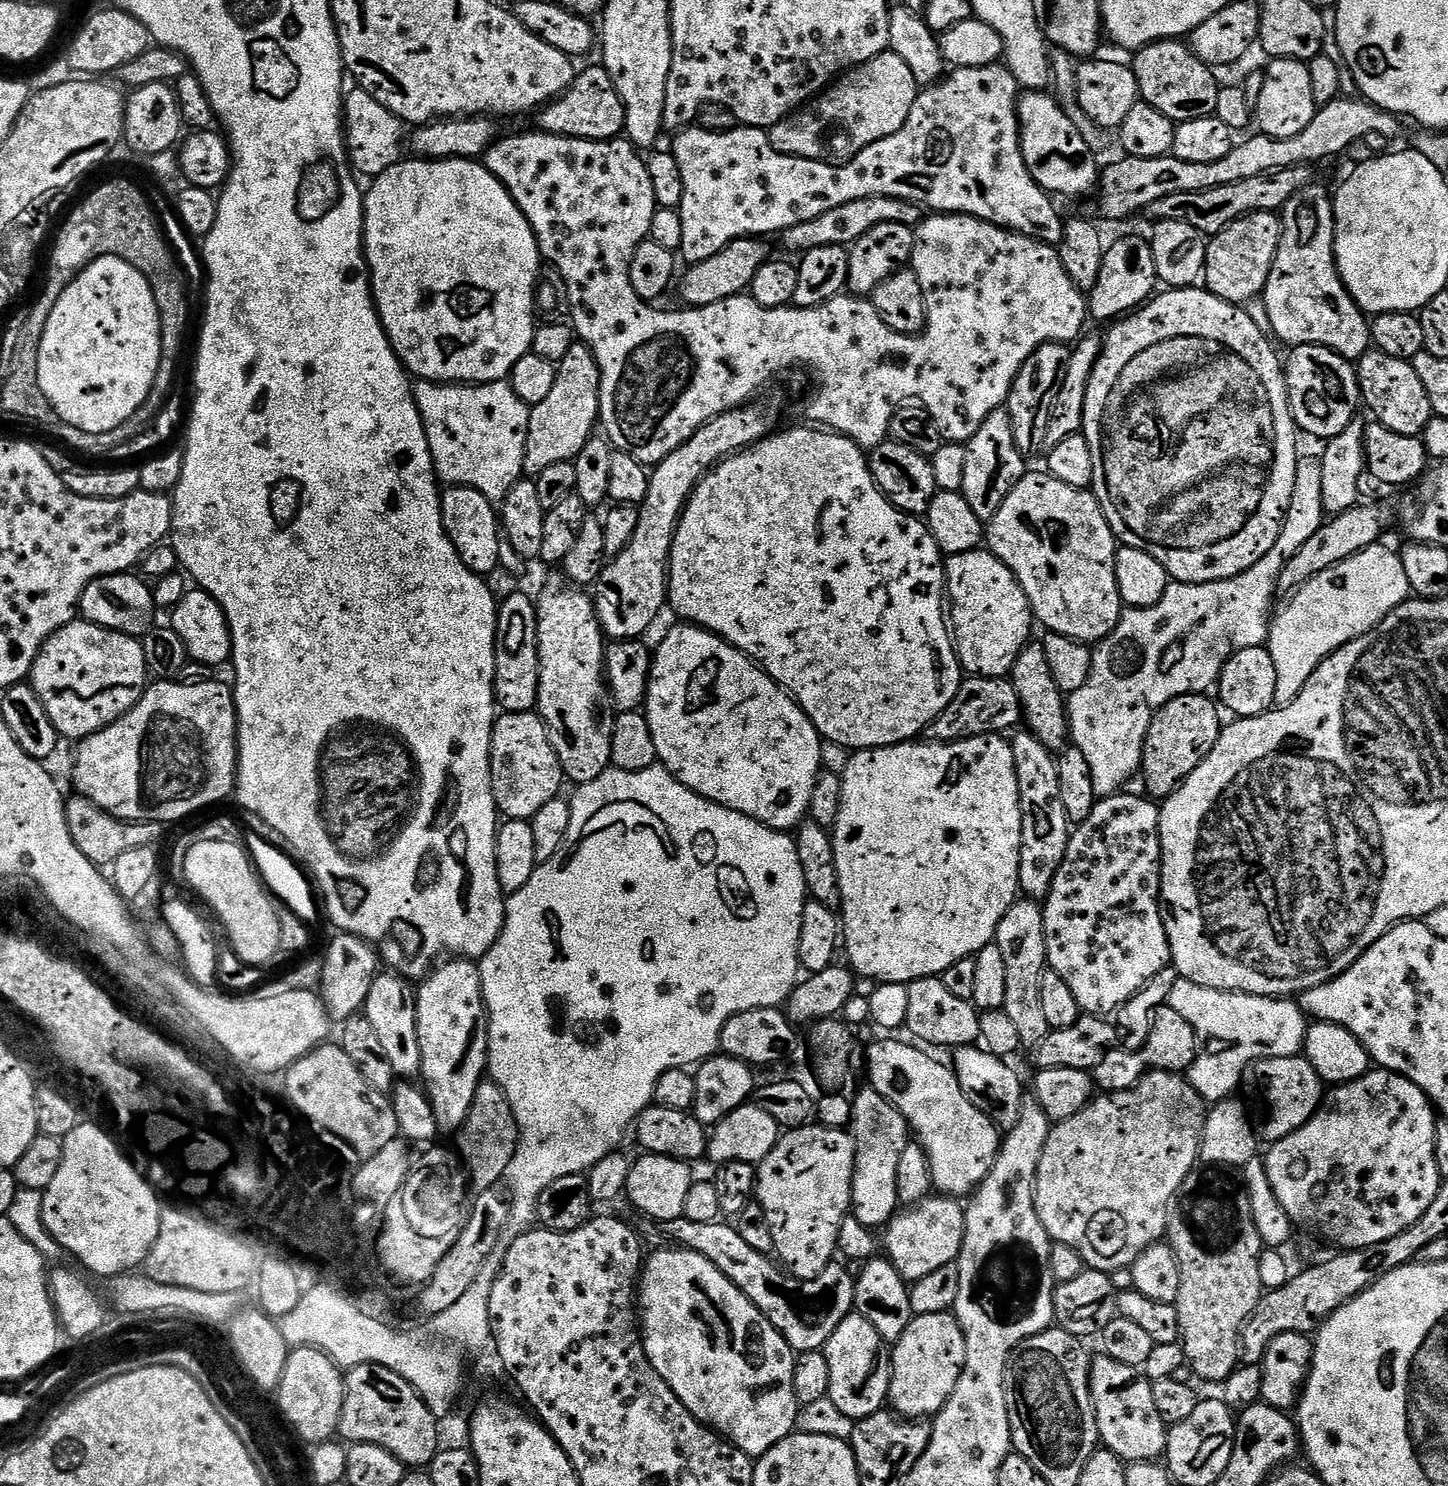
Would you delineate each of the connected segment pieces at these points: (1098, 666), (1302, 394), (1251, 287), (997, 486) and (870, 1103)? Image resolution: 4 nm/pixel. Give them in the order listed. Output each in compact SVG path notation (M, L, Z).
M1305 455L1298 466L1292 512L1295 514L1289 515L1286 527L1280 533L1280 541L1257 564L1250 566L1250 570L1246 570L1241 576L1209 584L1169 583L1168 589L1154 606L1121 611L1115 630L1095 645L1090 678L1086 678L1086 686L1082 686L1082 690L1070 693L1066 707L1071 743L1084 755L1090 766L1090 778L1094 782L1097 797L1117 795L1123 789L1120 787L1135 772L1137 775L1141 771L1144 762L1144 739L1159 708L1179 696L1207 693L1208 687L1211 684L1213 687L1219 681L1220 671L1234 650L1258 648L1267 641L1270 627L1268 611L1272 608L1272 595L1277 595L1278 592L1280 569L1301 541L1316 531L1317 521L1321 519L1319 516L1324 512L1322 474L1319 459L1315 455Z
M1297 344L1289 352L1292 353L1283 361L1284 377L1288 387L1290 410L1296 419L1297 429L1301 433L1309 432L1310 435L1317 436L1320 442L1330 441L1338 434L1342 434L1346 430L1346 426L1353 424L1357 419L1356 411L1362 408L1360 379L1356 377L1355 367L1336 352L1322 346Z
M1251 212L1233 224L1224 228L1217 236L1208 240L1208 253L1204 263L1203 283L1209 292L1231 304L1244 306L1248 300L1259 297L1263 293L1266 282L1270 278L1272 263L1280 245L1280 229L1282 220L1276 212Z
M1006 410L992 412L990 418L986 418L986 422L982 422L971 440L967 441L966 447L966 474L962 478L960 492L966 502L970 502L970 510L974 510L980 520L987 522L994 518L994 514L998 514L1010 490L1014 490L1016 483L1026 474L1026 456L1016 445L1012 416Z
M871 1086L861 1087L852 1100L850 1135L855 1142L855 1174L852 1179L852 1215L866 1228L887 1225L899 1207L897 1168L902 1151L910 1143L910 1129L896 1107Z

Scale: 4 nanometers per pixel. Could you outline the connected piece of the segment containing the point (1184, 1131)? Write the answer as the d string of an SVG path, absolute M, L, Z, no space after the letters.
M1148 1071L1132 1089L1097 1095L1078 1114L1059 1121L1049 1131L1046 1146L1042 1150L1042 1158L1038 1162L1038 1170L1034 1177L1038 1218L1048 1232L1048 1239L1057 1244L1074 1246L1074 1250L1078 1250L1078 1254L1082 1254L1085 1265L1097 1272L1111 1274L1116 1271L1131 1269L1132 1263L1151 1244L1159 1244L1165 1239L1170 1223L1170 1209L1177 1199L1181 1186L1184 1185L1186 1178L1194 1171L1200 1160L1200 1140L1204 1136L1205 1119L1206 1101L1196 1091L1195 1086L1183 1075L1167 1071Z

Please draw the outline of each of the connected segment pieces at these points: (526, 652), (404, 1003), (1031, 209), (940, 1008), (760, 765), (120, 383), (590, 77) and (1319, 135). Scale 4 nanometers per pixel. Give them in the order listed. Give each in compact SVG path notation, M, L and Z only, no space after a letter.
M523 591L499 601L496 614L496 703L504 712L531 712L536 708L540 681L536 606Z
M394 972L385 973L379 973L371 984L364 1015L376 1032L381 1052L390 1062L395 1077L410 1080L421 1071L421 1048L417 1034L417 995L413 985L402 976Z
M997 62L994 64L987 64L986 66L982 66L981 68L957 68L955 70L949 71L947 75L943 77L935 86L928 86L923 89L917 95L916 101L914 102L914 106L910 110L910 118L906 118L906 122L902 126L902 130L898 130L892 136L887 136L886 138L882 138L878 142L874 142L869 148L866 150L862 150L858 153L854 159L849 160L846 164L841 164L839 166L834 164L823 164L822 162L818 162L817 160L807 160L806 158L798 158L797 156L787 156L786 154L782 154L778 150L774 150L770 146L770 142L768 141L765 129L763 128L749 128L747 126L735 126L736 128L732 128L729 132L707 132L706 129L700 128L701 126L689 126L683 131L679 133L680 136L676 141L670 145L670 151L673 156L676 157L676 161L678 162L678 170L682 170L682 190L684 193L682 194L682 202L680 203L680 207L678 209L680 217L682 218L682 242L680 243L680 247L678 249L679 255L682 257L684 255L685 265L691 266L693 264L697 264L698 262L706 262L706 258L714 258L714 254L718 254L718 250L722 250L727 246L730 242L734 242L735 240L743 240L745 238L768 238L768 235L771 232L776 232L776 234L783 234L787 228L790 226L798 226L798 222L810 222L810 218L818 218L818 214L826 214L826 210L834 210L834 206L846 206L846 202L858 202L858 198L874 198L875 196L889 196L890 198L898 198L899 200L908 200L912 204L920 205L921 209L931 210L936 214L963 214L966 216L977 216L979 220L985 220L986 222L990 222L991 224L997 224L999 228L1006 228L1009 232L1021 232L1024 236L1029 236L1031 240L1037 240L1038 242L1042 242L1043 244L1050 244L1053 246L1059 246L1061 242L1064 240L1064 226L1066 223L1065 217L1060 217L1060 212L1056 209L1057 201L1053 199L1049 193L1045 192L1044 189L1039 188L1037 184L1034 182L1034 178L1030 174L1030 170L1026 166L1026 162L1024 161L1024 155L1022 154L1022 150L1020 149L1020 118L1016 114L1016 106L1018 103L1018 85L1016 79L1012 77L1012 72L1008 69L1003 63Z
M927 976L908 985L910 994L906 1010L906 1028L917 1036L921 1045L933 1044L936 1048L967 1048L975 1045L980 1038L980 1012L971 1000L963 1000L946 990L943 979Z
M687 622L677 623L677 628L672 628L660 640L660 645L654 648L652 669L648 675L648 695L642 705L644 717L648 719L650 735L654 738L654 750L657 761L667 768L676 779L682 781L690 790L694 790L702 798L714 801L715 804L726 806L738 814L746 814L767 828L779 832L791 833L800 827L802 821L808 816L810 798L814 794L816 779L822 771L820 760L820 745L822 737L819 730L812 724L812 719L805 714L803 708L749 656L739 652L733 644L727 644L721 636L707 632L705 628Z
M100 256L81 269L77 275L73 275L72 280L64 285L64 292L58 298L58 302L54 304L54 310L51 311L49 321L46 322L41 336L41 345L38 346L38 383L42 388L42 394L46 394L50 406L54 408L63 423L90 434L102 434L115 428L123 428L132 415L148 401L148 395L152 393L152 387L160 369L161 354L160 311L156 305L154 290L150 282L147 281L144 273L135 269L130 262L114 256Z
M602 66L579 73L567 92L535 113L535 127L552 136L573 136L579 140L614 140L624 132L624 103Z
M1337 98L1324 107L1317 107L1314 122L1294 138L1274 138L1255 134L1249 140L1237 143L1218 162L1186 162L1175 154L1162 158L1134 158L1124 156L1116 160L1098 176L1100 192L1100 212L1108 220L1124 220L1135 212L1143 213L1154 202L1170 198L1170 194L1186 194L1214 190L1218 186L1230 186L1230 182L1242 182L1246 178L1258 178L1258 174L1273 172L1279 168L1296 168L1299 164L1316 166L1319 160L1328 160L1339 152L1347 150L1351 144L1359 145L1369 133L1379 133L1396 138L1400 132L1401 121L1386 110L1369 104L1363 98L1344 100Z

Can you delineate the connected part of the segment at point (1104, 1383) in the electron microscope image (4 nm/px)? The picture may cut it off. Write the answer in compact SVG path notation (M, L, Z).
M1100 1354L1092 1360L1092 1377L1088 1387L1092 1389L1092 1405L1096 1411L1096 1421L1100 1431L1100 1444L1107 1451L1113 1452L1119 1460L1133 1464L1156 1462L1167 1453L1168 1428L1162 1414L1158 1414L1158 1406L1154 1406L1154 1390L1152 1380L1144 1377L1139 1368L1131 1368L1122 1362L1114 1362L1114 1358Z

